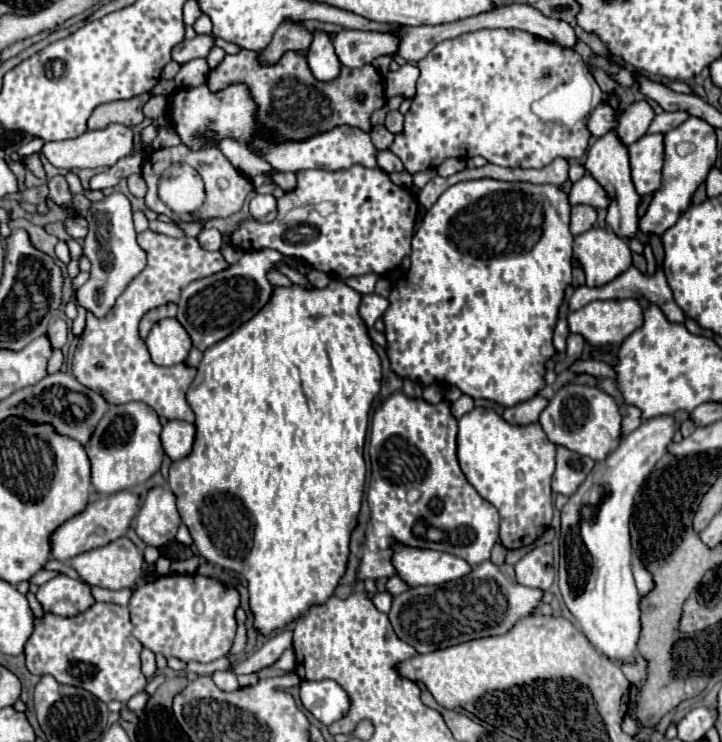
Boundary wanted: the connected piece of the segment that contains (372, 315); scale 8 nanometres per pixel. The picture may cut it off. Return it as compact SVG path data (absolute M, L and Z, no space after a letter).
M365 294L361 298L361 306L359 306L359 316L363 318L363 322L367 324L367 328L373 328L375 320L383 316L383 312L389 308L387 298L379 296L379 294Z

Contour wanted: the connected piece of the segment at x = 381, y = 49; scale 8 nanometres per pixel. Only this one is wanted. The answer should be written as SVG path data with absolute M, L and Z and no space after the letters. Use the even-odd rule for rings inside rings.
M341 30L333 40L333 48L343 66L361 68L377 56L395 54L395 38L387 38L387 34L379 32Z

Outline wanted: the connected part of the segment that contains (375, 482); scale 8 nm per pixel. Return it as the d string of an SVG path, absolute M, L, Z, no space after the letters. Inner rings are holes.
M403 392L391 394L373 414L371 420L371 482L369 482L369 510L371 510L371 528L365 532L363 540L363 562L358 571L357 581L371 578L391 578L395 576L393 566L393 544L403 544L411 548L441 548L453 556L467 560L471 566L477 566L489 560L491 548L499 536L499 512L493 504L483 500L477 490L463 476L457 462L457 420L451 416L449 404L429 404L423 398L413 400ZM437 528L447 534L445 542L427 540L427 530Z

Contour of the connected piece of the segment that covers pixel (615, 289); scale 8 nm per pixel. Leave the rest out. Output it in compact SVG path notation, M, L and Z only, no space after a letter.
M631 266L631 268L627 268L621 276L617 276L615 280L611 280L611 282L607 282L607 284L603 284L603 286L595 286L595 288L579 286L579 288L571 294L571 298L569 298L569 310L575 312L575 310L583 308L587 302L593 302L593 300L641 298L641 296L645 296L649 302L657 304L657 306L667 314L667 318L671 318L671 322L679 322L679 324L685 322L685 314L683 314L683 310L675 304L675 300L673 300L673 292L671 292L671 288L669 288L669 284L667 284L667 280L665 280L665 274L663 274L663 270L659 266L657 266L653 276L645 276L645 274L641 274L635 266Z

